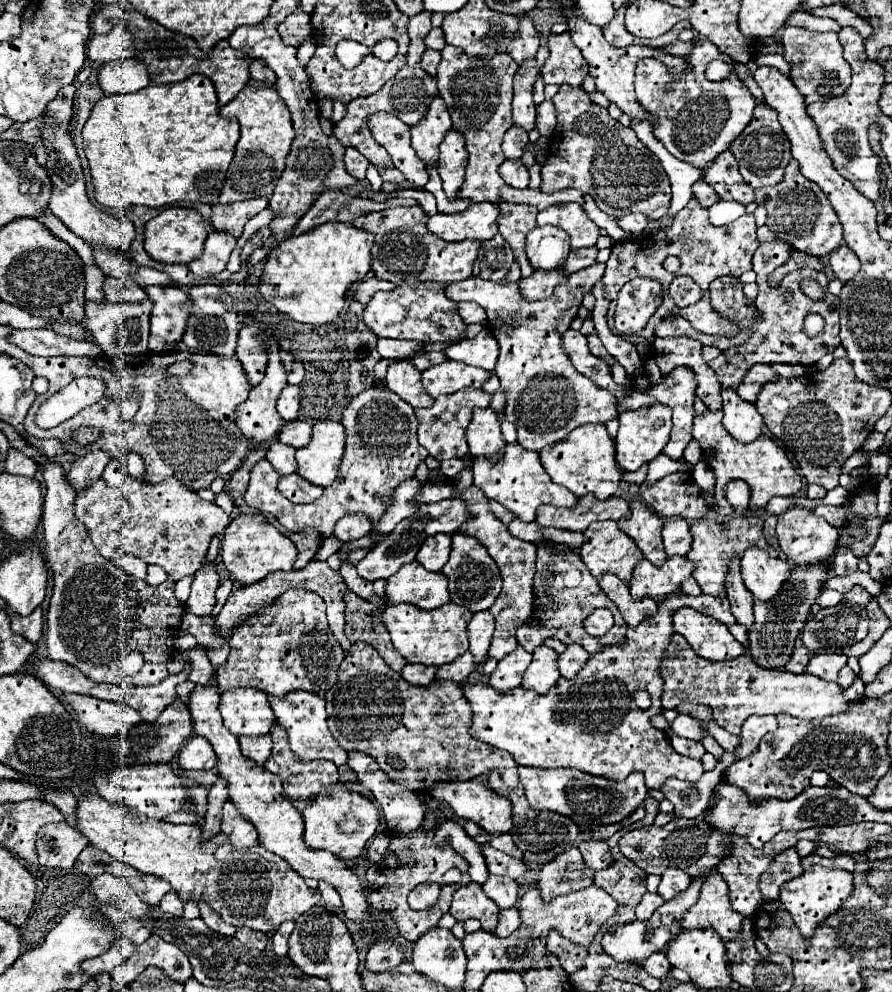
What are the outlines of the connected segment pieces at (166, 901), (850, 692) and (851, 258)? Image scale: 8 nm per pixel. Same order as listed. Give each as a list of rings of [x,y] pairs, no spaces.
[[[170,890],[162,900],[160,900],[160,908],[168,914],[174,916],[182,916],[182,900],[178,900],[178,894],[174,890]]]
[[[858,676],[856,682],[854,682],[850,688],[846,688],[844,692],[846,692],[846,700],[854,700],[854,702],[860,700],[860,698],[864,696],[864,682],[860,680],[860,676]]]
[[[840,246],[830,254],[830,266],[838,280],[848,282],[860,270],[860,260],[854,256],[854,252],[848,246]]]

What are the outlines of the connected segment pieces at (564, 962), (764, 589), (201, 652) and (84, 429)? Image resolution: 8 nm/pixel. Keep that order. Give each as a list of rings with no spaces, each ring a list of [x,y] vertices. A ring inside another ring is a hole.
[[[554,930],[548,936],[548,950],[558,956],[560,966],[566,972],[576,972],[578,968],[582,968],[582,960],[588,955],[586,948],[574,944],[570,940],[566,940],[562,934],[558,934]]]
[[[748,548],[742,554],[742,580],[756,600],[772,600],[784,586],[792,566],[786,560],[770,558],[766,550]]]
[[[192,648],[182,653],[184,659],[188,659],[191,665],[190,676],[188,680],[198,684],[198,686],[208,686],[212,678],[216,676],[216,670],[212,668],[208,655],[203,648]]]
[[[78,426],[74,432],[72,432],[72,440],[80,446],[90,446],[92,442],[96,442],[100,436],[100,430],[98,428],[88,428],[88,426]]]

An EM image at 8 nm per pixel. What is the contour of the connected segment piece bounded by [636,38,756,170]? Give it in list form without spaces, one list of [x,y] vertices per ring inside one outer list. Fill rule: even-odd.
[[[694,38],[693,43],[692,51],[686,56],[690,68],[686,68],[686,76],[682,76],[682,80],[670,80],[662,60],[640,60],[636,66],[636,100],[642,108],[654,112],[654,136],[666,146],[666,150],[674,158],[704,170],[708,162],[728,150],[750,124],[756,100],[736,74],[722,82],[708,82],[704,70],[713,58],[720,55],[722,58],[722,52],[707,39]]]

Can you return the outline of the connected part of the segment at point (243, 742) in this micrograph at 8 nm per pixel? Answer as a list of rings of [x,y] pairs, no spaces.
[[[240,736],[240,748],[242,748],[242,754],[248,756],[250,760],[254,760],[256,764],[264,766],[264,760],[270,758],[270,750],[272,750],[272,738],[270,736],[256,736],[256,738],[250,738],[250,736]]]

